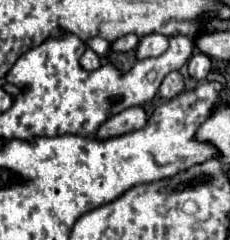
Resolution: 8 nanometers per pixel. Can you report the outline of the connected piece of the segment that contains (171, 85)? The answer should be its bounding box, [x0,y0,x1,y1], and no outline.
[160,72,184,100]

